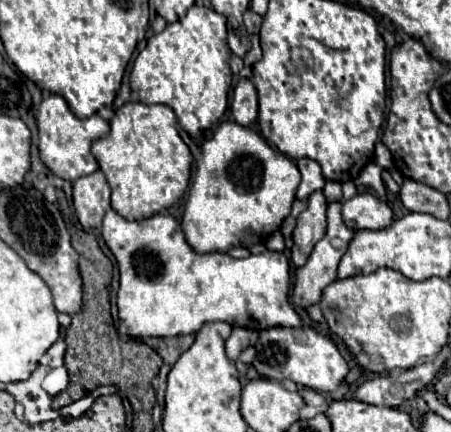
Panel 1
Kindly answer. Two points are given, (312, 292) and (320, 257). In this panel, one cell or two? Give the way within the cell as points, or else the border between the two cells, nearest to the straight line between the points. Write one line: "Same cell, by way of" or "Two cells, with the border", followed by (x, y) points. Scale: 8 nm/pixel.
Same cell, by way of (317, 274)

